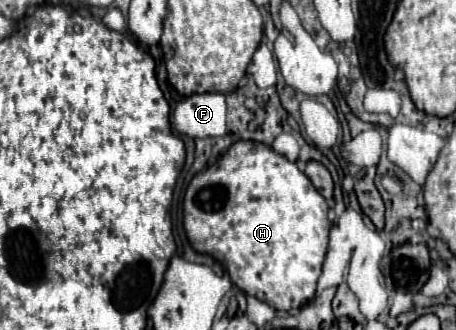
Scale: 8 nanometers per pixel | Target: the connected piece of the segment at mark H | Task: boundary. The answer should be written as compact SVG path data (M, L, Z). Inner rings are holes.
M252 140L234 142L210 168L198 172L184 196L184 230L202 254L214 256L228 270L232 282L246 294L268 302L274 310L298 310L314 298L318 276L328 248L328 204L310 178L270 146Z

